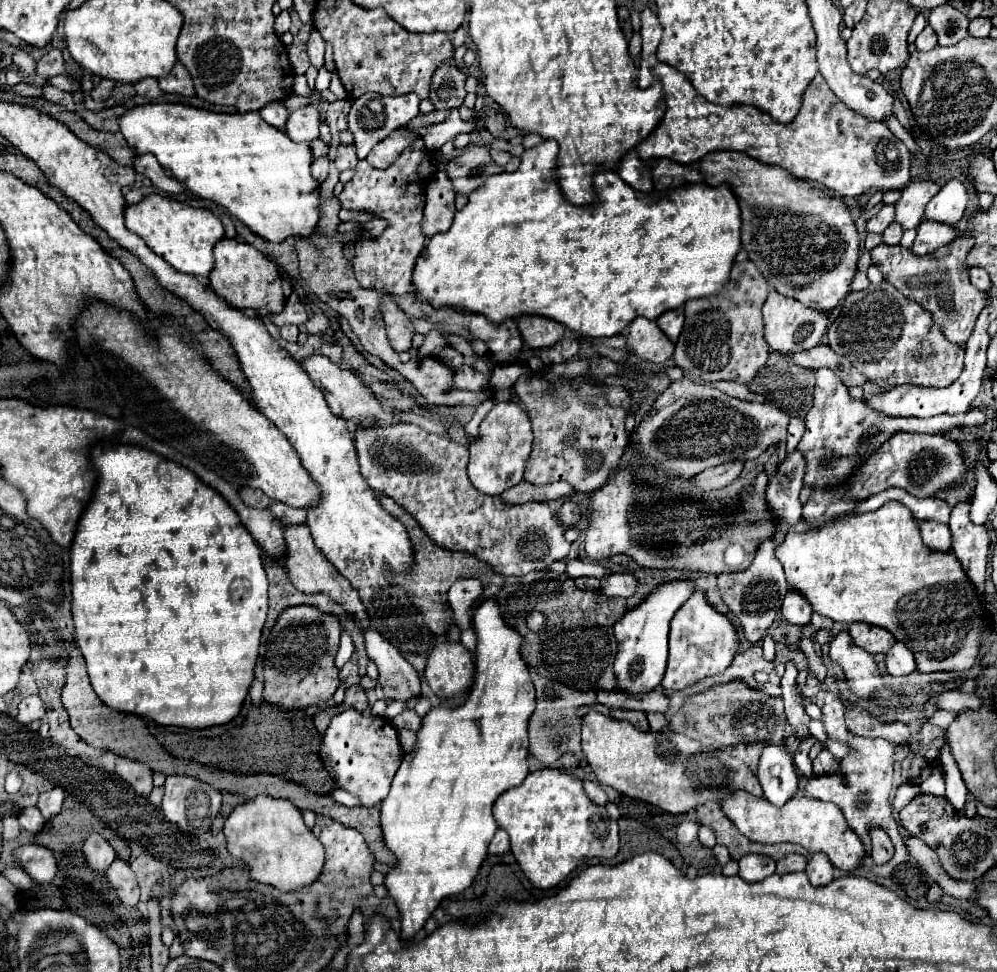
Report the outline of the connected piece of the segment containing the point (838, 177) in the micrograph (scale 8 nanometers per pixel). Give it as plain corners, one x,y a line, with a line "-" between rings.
649,7
641,11
641,63
639,63
639,87
647,89
655,81
663,87
665,115
655,131
641,145
637,153
643,159
665,157
675,163
695,163
703,155
719,149
745,151
753,159
769,165
779,165
799,179
811,179
839,195
861,195
871,189
903,189
909,183
911,155
901,139
897,139
883,121
867,121
859,113
851,113
823,81
823,75
815,75
809,83
797,117
785,125
771,119
771,115
755,109
753,105
721,107
709,103
695,93
693,85
683,73
661,63
655,53
662,37
657,13

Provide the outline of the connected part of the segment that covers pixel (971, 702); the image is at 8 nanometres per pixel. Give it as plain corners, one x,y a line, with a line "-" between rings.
941,691
941,693
931,693
929,701
935,703
935,707
945,709
945,711
963,711
963,709
979,709
981,701
973,693
957,693
957,691

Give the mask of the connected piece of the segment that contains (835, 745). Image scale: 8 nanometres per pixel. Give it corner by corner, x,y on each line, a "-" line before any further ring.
829,739
825,747
829,749
829,753
831,753
837,761
841,761
841,759
847,757
847,755
851,755
851,747
849,747
847,743
841,743
841,741
835,741
835,739

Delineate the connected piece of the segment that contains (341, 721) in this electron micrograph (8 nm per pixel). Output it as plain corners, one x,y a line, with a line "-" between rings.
347,707
331,719
319,753
323,767
333,777
335,785
355,795
361,801
361,807
375,807
387,797
393,775
403,761
397,729
385,717
373,717
355,707

